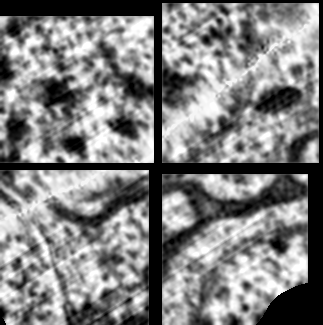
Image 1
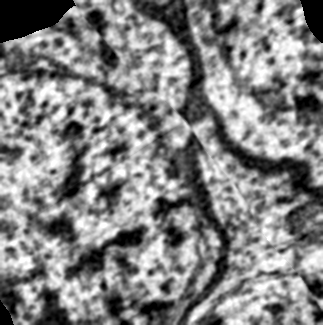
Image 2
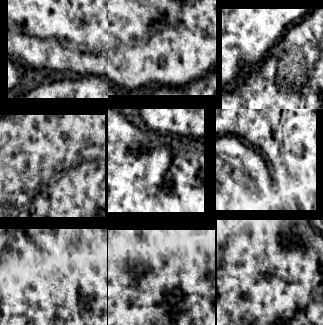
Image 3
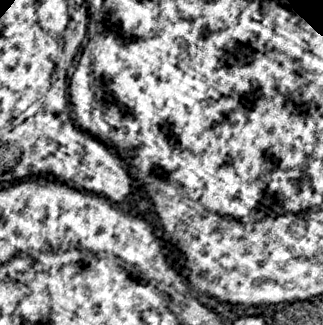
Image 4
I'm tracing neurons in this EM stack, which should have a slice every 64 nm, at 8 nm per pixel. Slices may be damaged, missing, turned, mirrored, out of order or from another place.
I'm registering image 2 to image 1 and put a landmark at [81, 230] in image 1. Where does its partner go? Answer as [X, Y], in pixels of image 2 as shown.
[234, 250]

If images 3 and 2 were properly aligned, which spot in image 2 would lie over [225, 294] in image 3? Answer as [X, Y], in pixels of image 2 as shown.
[76, 280]

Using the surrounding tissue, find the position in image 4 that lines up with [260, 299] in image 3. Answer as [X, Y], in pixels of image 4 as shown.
[173, 1]

